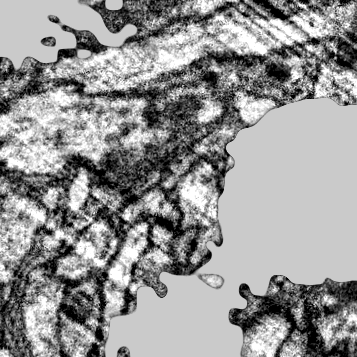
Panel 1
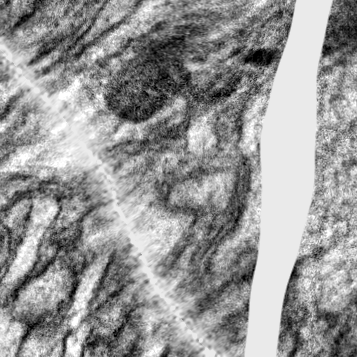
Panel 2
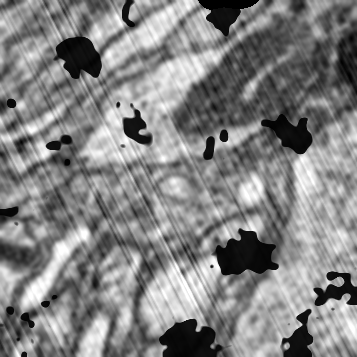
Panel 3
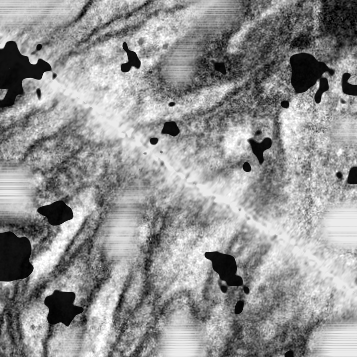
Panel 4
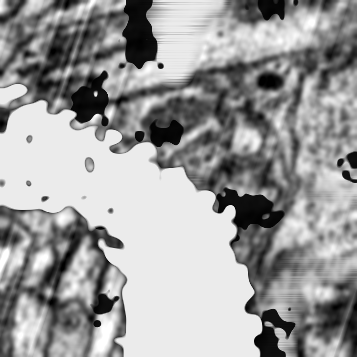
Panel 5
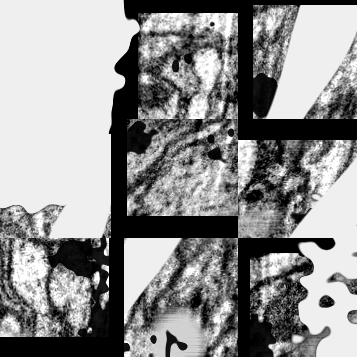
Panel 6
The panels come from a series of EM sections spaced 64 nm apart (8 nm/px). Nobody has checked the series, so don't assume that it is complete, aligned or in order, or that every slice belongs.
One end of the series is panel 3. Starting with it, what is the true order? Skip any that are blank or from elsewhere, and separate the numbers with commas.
3, 4, 2, 6, 5, 1

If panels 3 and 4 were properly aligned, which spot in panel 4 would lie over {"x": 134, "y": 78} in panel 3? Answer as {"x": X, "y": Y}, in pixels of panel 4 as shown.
{"x": 118, "y": 34}

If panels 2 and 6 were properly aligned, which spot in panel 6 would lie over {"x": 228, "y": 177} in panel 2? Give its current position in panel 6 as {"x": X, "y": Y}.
{"x": 278, "y": 18}

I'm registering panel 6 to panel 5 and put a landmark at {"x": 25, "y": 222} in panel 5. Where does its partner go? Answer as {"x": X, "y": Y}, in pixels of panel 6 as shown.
{"x": 167, "y": 74}

